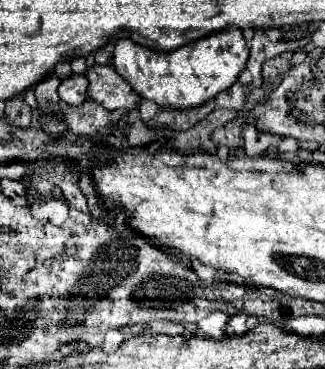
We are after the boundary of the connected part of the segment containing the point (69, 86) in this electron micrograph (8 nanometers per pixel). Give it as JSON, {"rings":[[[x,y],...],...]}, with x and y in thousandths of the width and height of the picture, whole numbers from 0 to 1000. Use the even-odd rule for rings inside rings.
{"rings":[[[215,206],[197,217],[178,238],[185,266],[215,282],[215,287],[246,287],[265,276],[265,238],[271,238],[271,211],[265,206]]]}

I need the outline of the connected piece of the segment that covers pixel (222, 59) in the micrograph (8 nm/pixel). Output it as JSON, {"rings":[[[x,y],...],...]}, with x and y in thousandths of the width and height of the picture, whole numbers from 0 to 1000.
{"rings":[[[695,76],[535,141],[468,141],[443,125],[431,130],[406,108],[363,108],[345,173],[431,266],[468,271],[498,293],[597,293],[665,266],[665,255],[732,222],[763,152],[745,87],[732,76]]]}

